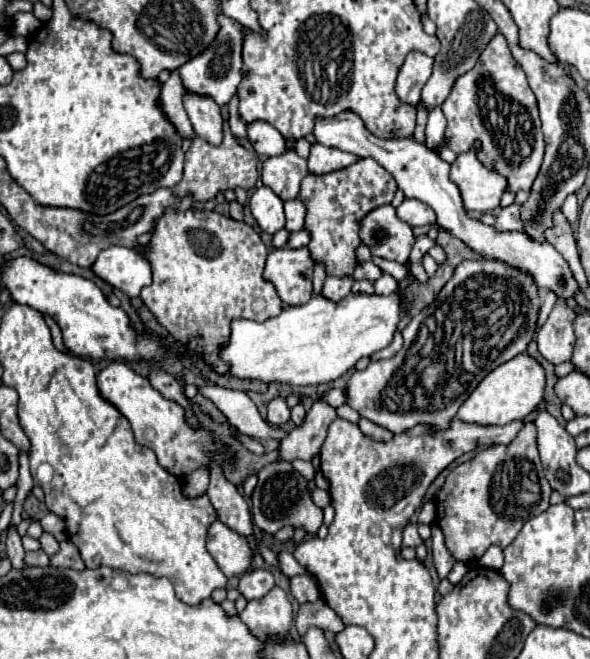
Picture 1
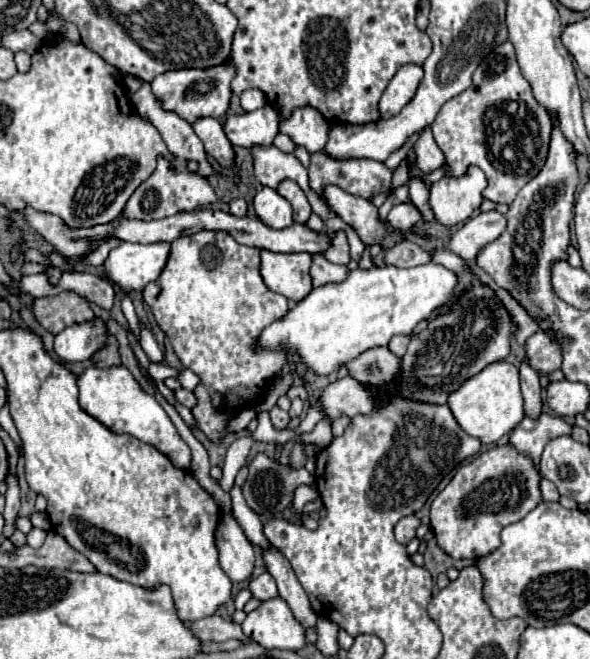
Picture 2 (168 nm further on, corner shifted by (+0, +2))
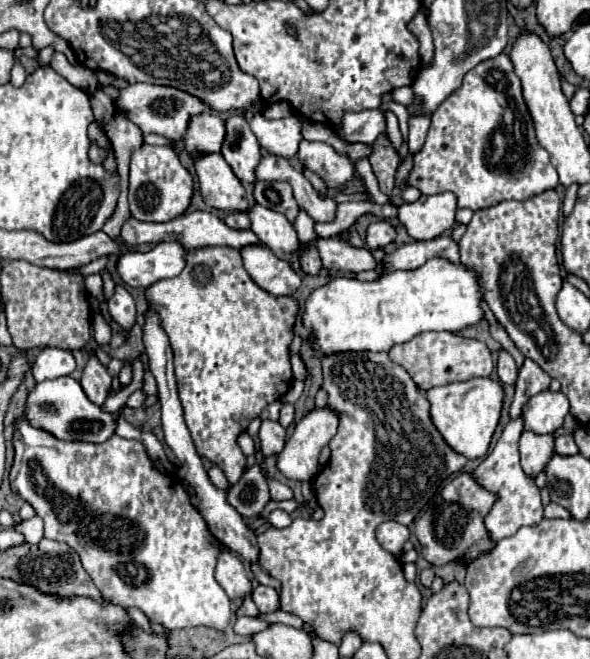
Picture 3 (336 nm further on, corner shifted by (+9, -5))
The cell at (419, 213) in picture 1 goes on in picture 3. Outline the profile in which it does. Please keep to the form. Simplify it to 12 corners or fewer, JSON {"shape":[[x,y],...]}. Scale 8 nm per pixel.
{"shape":[[375,221],[367,227],[365,243],[379,249],[395,239],[389,221]]}

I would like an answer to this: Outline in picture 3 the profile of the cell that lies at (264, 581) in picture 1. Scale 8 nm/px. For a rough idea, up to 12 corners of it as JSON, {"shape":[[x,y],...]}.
{"shape":[[257,585],[253,601],[261,613],[281,609],[279,593],[271,587]]}

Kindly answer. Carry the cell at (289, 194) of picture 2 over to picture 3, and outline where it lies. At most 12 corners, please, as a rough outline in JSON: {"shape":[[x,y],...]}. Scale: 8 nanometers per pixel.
{"shape":[[257,181],[255,201],[291,223],[299,207],[285,181]]}

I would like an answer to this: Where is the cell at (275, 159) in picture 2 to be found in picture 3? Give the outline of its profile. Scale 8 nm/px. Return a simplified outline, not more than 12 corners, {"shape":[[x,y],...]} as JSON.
{"shape":[[243,115],[225,119],[221,155],[241,181],[255,183],[259,143]]}

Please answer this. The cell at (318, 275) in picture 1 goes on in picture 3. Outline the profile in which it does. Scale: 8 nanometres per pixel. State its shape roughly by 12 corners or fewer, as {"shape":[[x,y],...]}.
{"shape":[[381,133],[367,157],[381,191],[391,195],[399,153]]}

